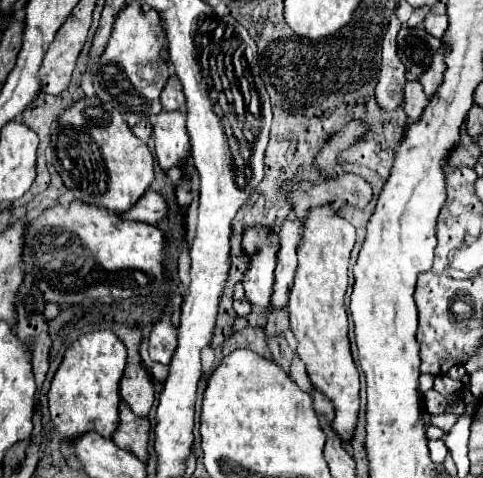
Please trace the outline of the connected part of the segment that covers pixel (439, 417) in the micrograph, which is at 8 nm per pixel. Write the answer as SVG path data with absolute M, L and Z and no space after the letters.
M443 412L443 414L431 414L429 424L431 424L431 426L439 426L439 428L443 428L445 432L449 432L451 426L455 424L455 420L457 420L455 414L447 414L447 412Z

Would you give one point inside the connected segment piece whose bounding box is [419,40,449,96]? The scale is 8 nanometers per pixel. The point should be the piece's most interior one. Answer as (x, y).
(431, 79)

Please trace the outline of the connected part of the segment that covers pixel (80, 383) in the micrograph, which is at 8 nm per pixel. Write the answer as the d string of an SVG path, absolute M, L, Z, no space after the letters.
M111 330L83 334L67 348L49 388L51 420L63 440L73 440L91 430L111 438L119 420L119 380L123 376L125 360L125 344Z

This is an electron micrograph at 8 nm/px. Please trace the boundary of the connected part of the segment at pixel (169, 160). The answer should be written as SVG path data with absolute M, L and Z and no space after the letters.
M183 110L159 112L153 124L155 156L163 170L181 164L181 158L189 156L189 136L187 136L187 114Z

